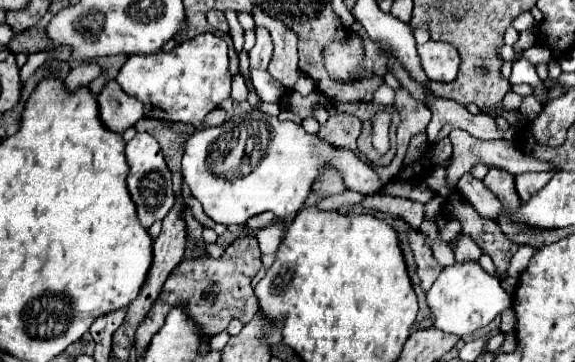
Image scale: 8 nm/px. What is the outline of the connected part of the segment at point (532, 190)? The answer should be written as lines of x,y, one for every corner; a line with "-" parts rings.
553,171
517,175
515,185
517,185
517,193
519,193
521,201
529,201
537,191
541,191
541,187
545,187
549,183
551,177
553,177

